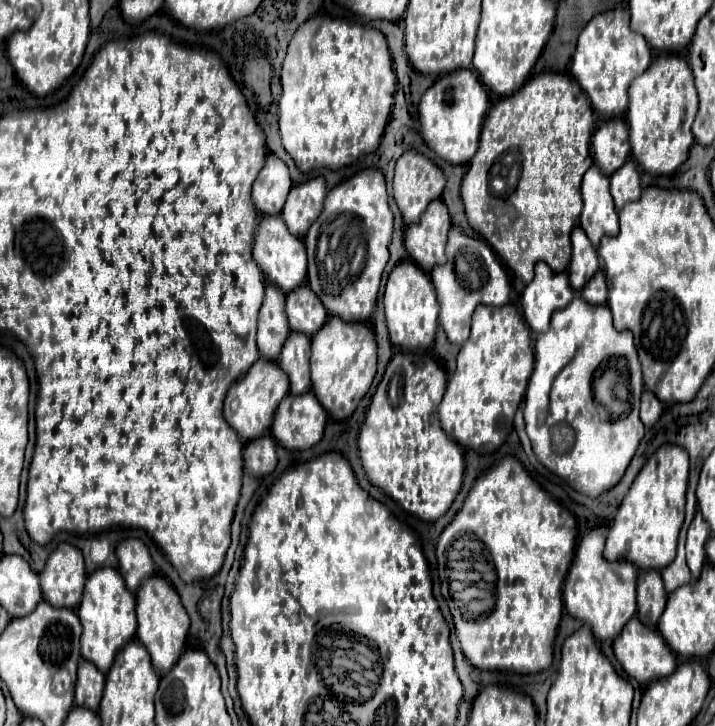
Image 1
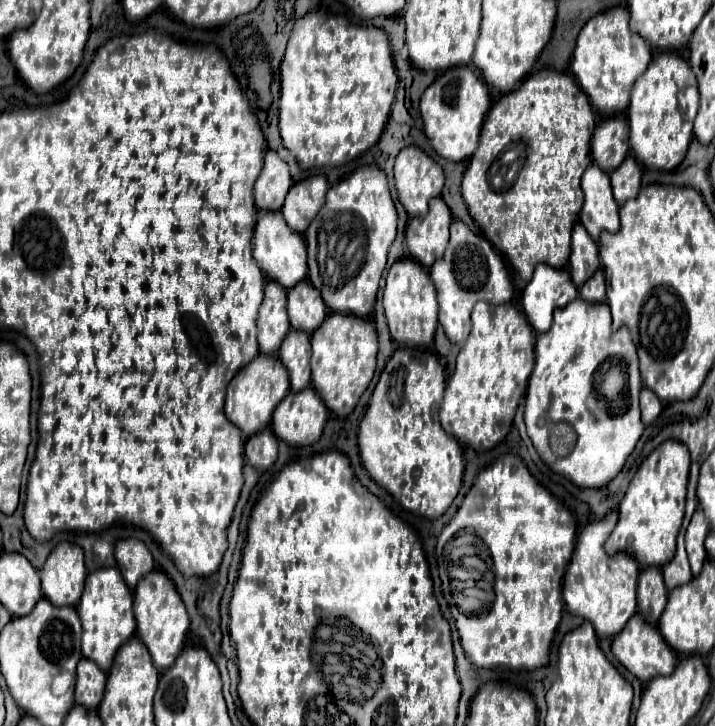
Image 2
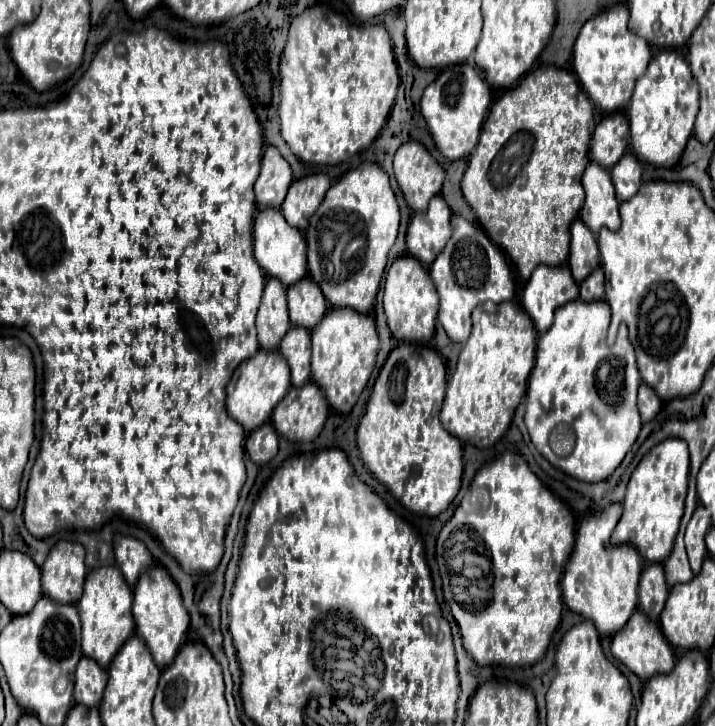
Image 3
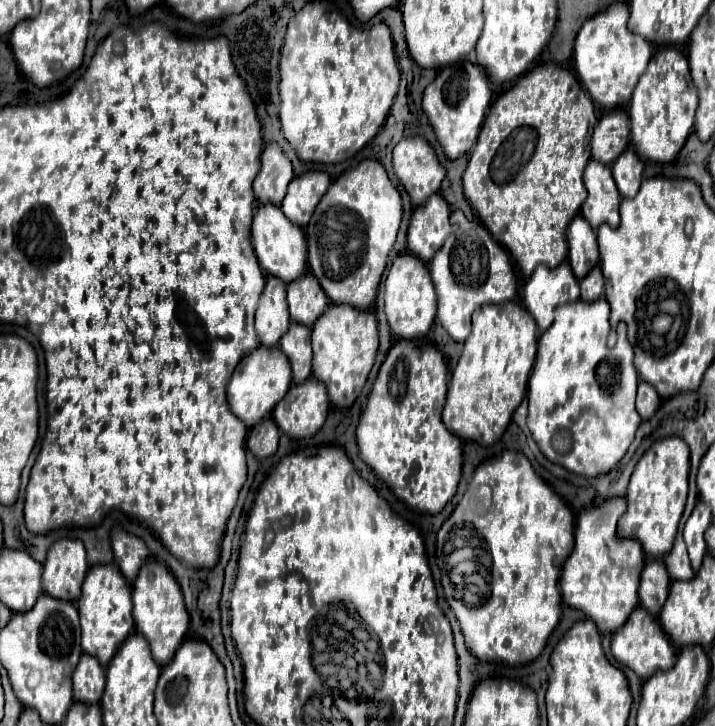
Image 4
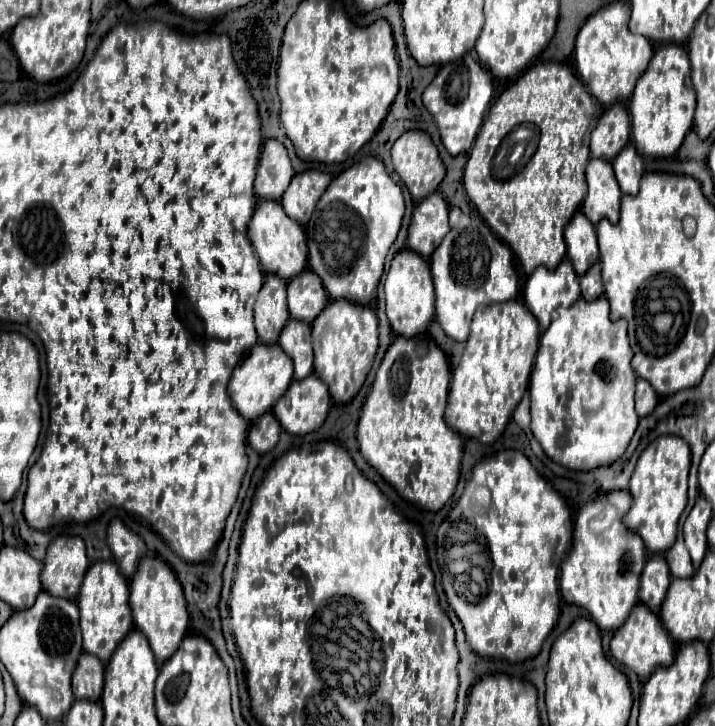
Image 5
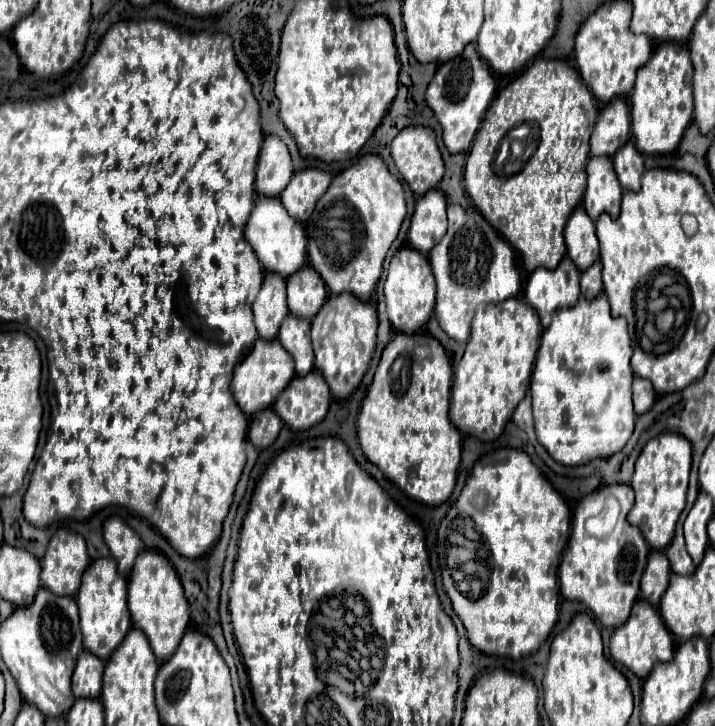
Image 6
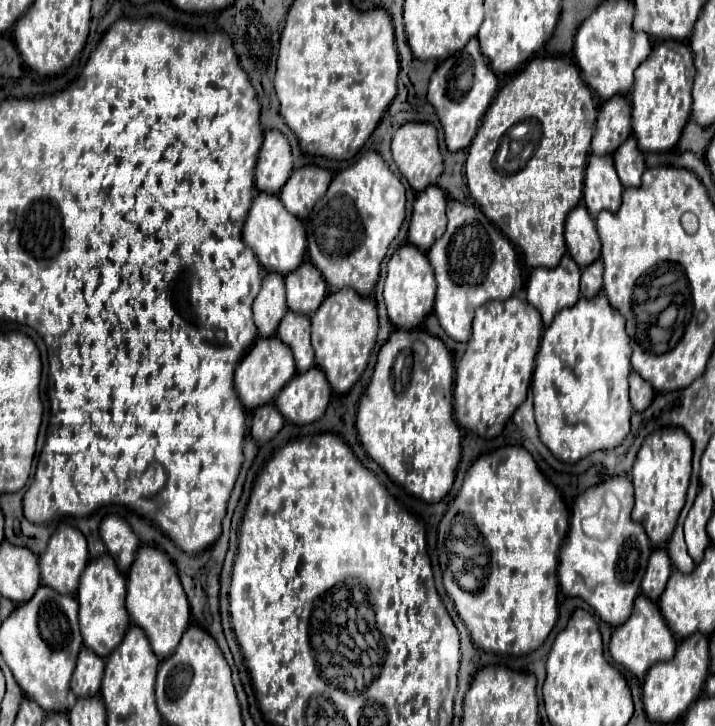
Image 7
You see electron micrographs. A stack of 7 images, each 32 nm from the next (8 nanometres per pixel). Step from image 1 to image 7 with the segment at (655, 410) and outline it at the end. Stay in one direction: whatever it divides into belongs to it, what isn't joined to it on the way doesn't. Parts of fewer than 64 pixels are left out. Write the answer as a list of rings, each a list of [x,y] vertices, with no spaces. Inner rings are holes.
[[[634,370],[630,372],[630,402],[634,406],[634,410],[642,412],[654,398],[654,388],[652,384],[648,384],[640,374],[636,374]]]

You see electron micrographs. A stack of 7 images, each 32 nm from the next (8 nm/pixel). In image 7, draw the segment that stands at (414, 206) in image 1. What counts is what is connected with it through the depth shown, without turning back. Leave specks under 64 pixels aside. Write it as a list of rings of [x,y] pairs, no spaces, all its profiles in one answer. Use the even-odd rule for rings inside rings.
[[[404,122],[392,138],[392,158],[394,158],[400,174],[410,182],[410,186],[416,192],[424,190],[428,184],[436,184],[444,166],[442,166],[442,154],[438,148],[438,134],[436,134],[434,124]]]

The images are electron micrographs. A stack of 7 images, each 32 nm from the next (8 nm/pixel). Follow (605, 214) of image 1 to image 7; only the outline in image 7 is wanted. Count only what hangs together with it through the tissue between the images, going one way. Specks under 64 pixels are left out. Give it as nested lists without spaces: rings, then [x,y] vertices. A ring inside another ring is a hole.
[[[590,154],[584,176],[584,204],[596,218],[600,210],[616,212],[620,208],[620,196],[624,186],[620,184],[612,156]]]

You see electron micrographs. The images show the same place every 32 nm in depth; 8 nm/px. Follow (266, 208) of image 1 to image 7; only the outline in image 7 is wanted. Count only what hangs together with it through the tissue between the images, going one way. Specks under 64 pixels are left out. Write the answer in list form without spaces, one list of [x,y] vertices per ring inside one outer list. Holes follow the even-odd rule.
[[[264,130],[264,140],[256,162],[256,188],[268,194],[278,194],[292,172],[292,150],[282,132]]]

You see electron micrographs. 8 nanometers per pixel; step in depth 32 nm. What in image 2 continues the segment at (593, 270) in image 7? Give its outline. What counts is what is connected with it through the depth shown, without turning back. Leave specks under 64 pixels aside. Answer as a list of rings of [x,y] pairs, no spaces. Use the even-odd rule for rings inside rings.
[[[598,268],[592,278],[588,278],[582,288],[580,288],[580,298],[588,300],[588,302],[600,302],[604,300],[604,292],[606,292],[606,280],[604,280],[604,272]]]

